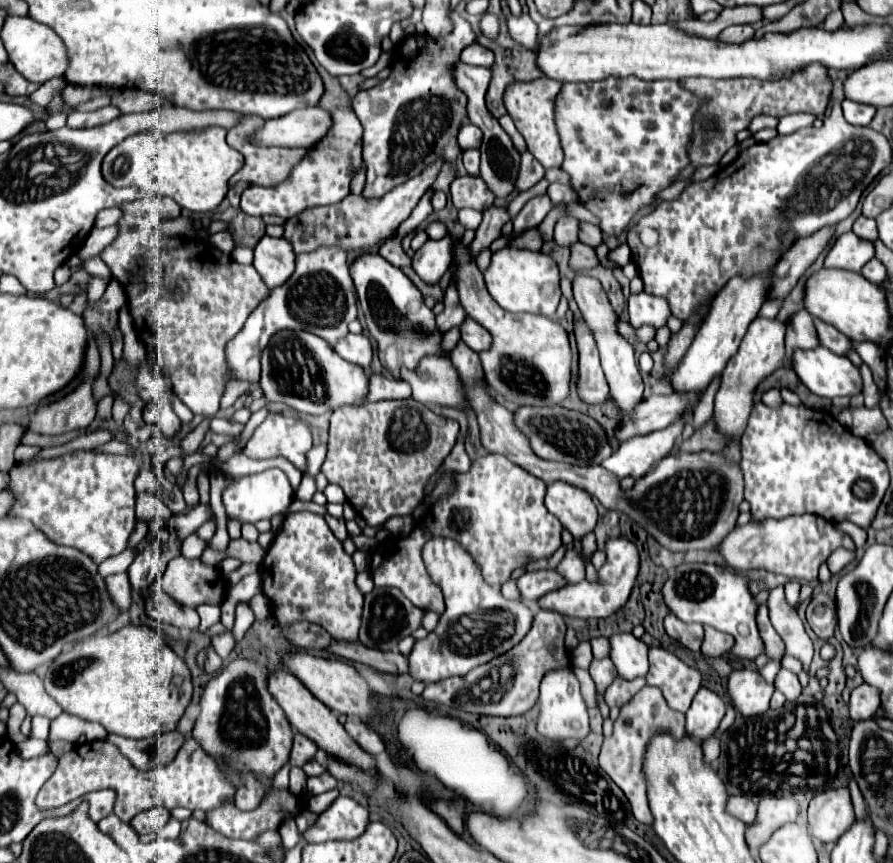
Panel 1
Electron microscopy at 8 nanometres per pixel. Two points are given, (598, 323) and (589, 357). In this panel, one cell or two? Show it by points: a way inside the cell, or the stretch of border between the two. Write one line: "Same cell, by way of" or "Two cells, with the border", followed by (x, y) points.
Two cells, with the border (582, 321), (585, 321), (595, 339), (600, 354), (601, 366), (610, 388), (610, 396)

